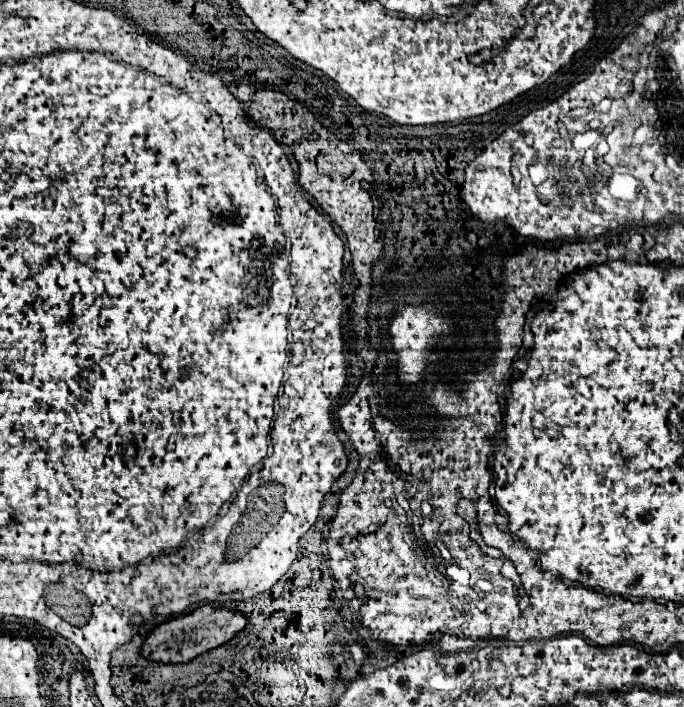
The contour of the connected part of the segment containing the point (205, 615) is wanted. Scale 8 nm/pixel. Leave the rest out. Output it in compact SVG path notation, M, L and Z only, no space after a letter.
M204 604L204 606L192 610L186 616L172 618L168 622L162 622L156 628L152 628L150 634L144 638L140 654L150 662L164 662L164 664L190 662L196 656L200 656L200 654L204 654L212 648L218 648L218 646L226 644L228 640L232 640L240 630L244 630L246 624L248 624L248 618L240 612Z

